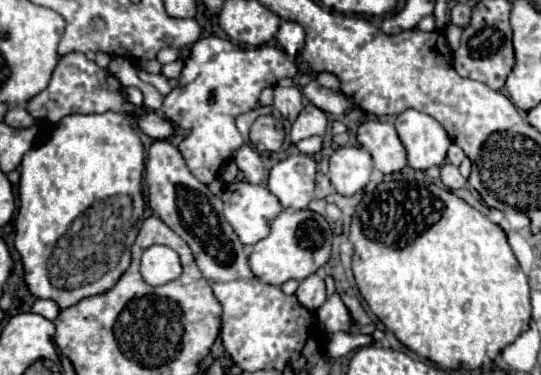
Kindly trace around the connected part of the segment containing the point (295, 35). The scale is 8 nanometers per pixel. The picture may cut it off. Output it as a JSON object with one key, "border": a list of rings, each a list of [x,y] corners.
{"border":[[[283,20],[279,26],[279,32],[277,32],[277,42],[283,46],[287,56],[295,58],[299,54],[299,50],[303,48],[303,42],[305,42],[303,26],[293,22],[293,20]]]}

